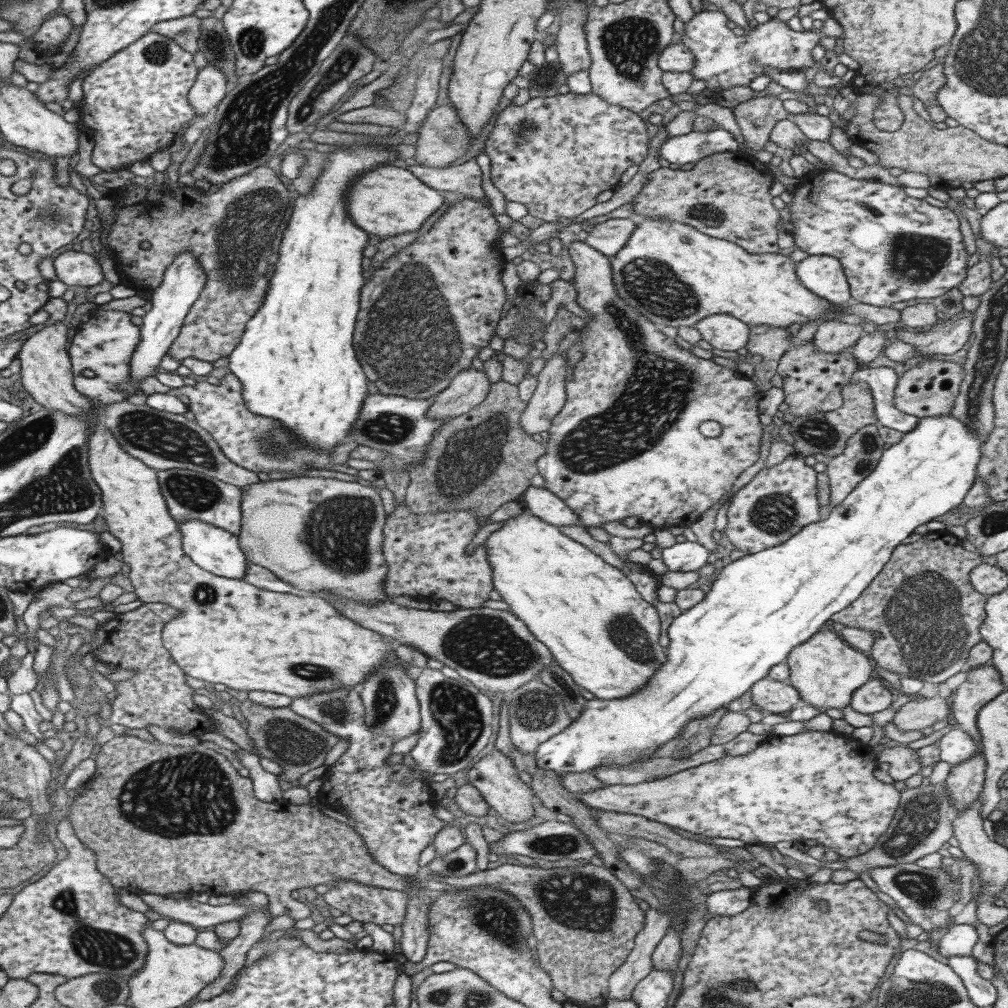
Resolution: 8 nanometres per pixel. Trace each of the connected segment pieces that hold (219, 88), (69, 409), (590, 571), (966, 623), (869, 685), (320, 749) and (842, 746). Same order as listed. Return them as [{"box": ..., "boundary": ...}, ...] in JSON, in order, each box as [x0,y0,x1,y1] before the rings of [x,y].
[{"box":[188,63,230,116],"boundary":[[[208,63],[197,75],[195,84],[189,91],[188,101],[196,116],[214,111],[225,98],[230,85],[226,76],[212,63]]]},{"box":[18,319,94,415],"boundary":[[[62,319],[38,330],[27,338],[21,347],[18,358],[21,360],[21,382],[26,392],[29,392],[38,404],[54,411],[64,411],[68,415],[92,415],[94,407],[88,396],[80,394],[74,388],[74,376],[70,357],[66,351],[68,344],[67,321]]]},{"box":[484,511,668,700],"boundary":[[[525,511],[523,514],[503,521],[503,526],[493,532],[484,543],[486,543],[489,562],[493,569],[494,587],[500,593],[501,599],[510,605],[510,612],[523,622],[527,631],[530,631],[546,648],[549,648],[554,661],[560,665],[560,668],[568,672],[578,686],[592,693],[596,699],[618,700],[628,699],[630,696],[636,695],[651,682],[652,676],[664,666],[664,662],[668,662],[666,647],[660,645],[661,621],[655,606],[642,599],[642,596],[636,591],[622,570],[603,562],[600,556],[591,552],[583,544],[560,532],[558,526],[548,524],[541,518]]]},{"box":[831,531,988,684],"boundary":[[[937,531],[928,532],[911,544],[900,543],[866,591],[844,611],[833,615],[831,620],[848,628],[872,631],[875,640],[869,657],[876,660],[880,668],[891,670],[901,677],[919,676],[920,680],[929,679],[938,684],[957,671],[966,670],[968,652],[982,641],[979,629],[987,616],[985,609],[988,596],[977,592],[969,580],[971,571],[982,564],[982,555],[980,552],[964,550],[961,542],[950,532]]]},{"box":[850,676,892,714],"boundary":[[[873,676],[860,686],[851,698],[850,707],[862,714],[876,714],[892,704],[892,692],[879,676]]]},{"box":[240,700,340,782],"boundary":[[[244,700],[240,708],[248,722],[248,736],[258,746],[259,757],[270,758],[276,762],[282,768],[279,776],[286,782],[294,782],[308,770],[322,766],[330,749],[340,740],[338,736],[324,730],[320,724],[296,714],[290,707],[266,708]]]},{"box":[574,730,901,858],"boundary":[[[807,730],[806,732],[793,734],[792,736],[773,736],[762,742],[760,746],[748,754],[740,756],[724,756],[718,760],[712,760],[712,762],[706,762],[706,764],[701,764],[694,768],[687,768],[686,770],[681,770],[680,772],[652,781],[630,785],[604,784],[604,787],[598,787],[598,789],[594,789],[594,791],[574,794],[582,804],[586,804],[586,806],[590,806],[590,808],[635,814],[648,818],[649,820],[660,822],[671,828],[679,828],[690,833],[703,834],[704,836],[711,838],[738,838],[738,840],[743,840],[746,844],[758,845],[775,845],[777,842],[782,842],[782,840],[788,840],[800,846],[803,846],[804,840],[812,839],[816,840],[817,844],[822,844],[828,847],[828,849],[831,847],[835,852],[842,856],[852,858],[868,852],[868,849],[872,849],[872,847],[876,845],[876,841],[878,841],[880,835],[884,834],[890,827],[892,819],[896,814],[896,810],[898,810],[898,807],[900,806],[901,792],[898,791],[892,783],[887,784],[874,777],[873,772],[876,769],[877,764],[877,753],[870,745],[868,745],[868,743],[857,741],[850,736],[837,734],[833,730]]]}]

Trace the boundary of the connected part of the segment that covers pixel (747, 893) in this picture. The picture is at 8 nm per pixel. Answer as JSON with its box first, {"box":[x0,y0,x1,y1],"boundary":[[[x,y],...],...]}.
{"box":[706,887,754,916],"boundary":[[[736,887],[732,890],[712,892],[706,900],[707,910],[712,913],[712,916],[739,915],[751,905],[753,891],[754,889],[750,887]]]}

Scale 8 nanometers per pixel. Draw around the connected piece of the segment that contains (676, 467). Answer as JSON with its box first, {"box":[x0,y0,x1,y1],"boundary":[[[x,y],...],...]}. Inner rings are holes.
{"box":[537,240,764,528],"boundary":[[[580,240],[570,242],[566,249],[575,266],[572,282],[574,282],[577,290],[577,302],[584,312],[588,312],[588,316],[592,316],[592,319],[585,322],[583,328],[586,329],[577,340],[574,354],[575,356],[582,354],[582,356],[578,357],[574,363],[572,380],[566,381],[566,402],[562,406],[562,410],[552,420],[552,424],[547,430],[550,438],[544,444],[544,453],[537,459],[538,472],[544,478],[544,486],[552,494],[559,496],[566,502],[566,505],[581,518],[582,526],[586,528],[603,526],[608,521],[621,520],[628,518],[628,516],[637,516],[644,524],[651,527],[690,526],[734,486],[734,482],[746,468],[750,468],[758,460],[763,425],[760,422],[758,402],[760,402],[764,392],[761,393],[756,389],[756,383],[752,381],[752,378],[748,379],[734,369],[716,364],[712,359],[707,360],[698,357],[691,350],[678,346],[675,338],[664,335],[656,323],[646,319],[646,316],[640,314],[639,309],[634,309],[618,297],[618,291],[614,289],[614,281],[612,281],[612,267],[610,266],[609,256],[598,252],[594,247],[588,246],[586,242]],[[708,420],[720,423],[722,431],[719,436],[711,438],[700,434],[700,424],[708,422]]]}

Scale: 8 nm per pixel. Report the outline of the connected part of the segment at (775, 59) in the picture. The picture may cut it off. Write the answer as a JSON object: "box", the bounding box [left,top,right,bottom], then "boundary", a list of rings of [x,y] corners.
{"box":[680,11,844,96],"boundary":[[[701,11],[696,13],[688,22],[684,22],[683,35],[680,42],[686,45],[696,57],[696,67],[691,73],[693,78],[706,82],[706,90],[712,90],[718,96],[722,91],[733,85],[745,85],[756,77],[767,74],[767,70],[794,70],[802,71],[818,67],[814,57],[813,48],[824,36],[840,37],[844,29],[834,18],[823,22],[821,31],[794,31],[788,27],[788,23],[777,17],[760,24],[750,34],[734,35],[730,28],[726,27],[726,16],[722,11]]]}

